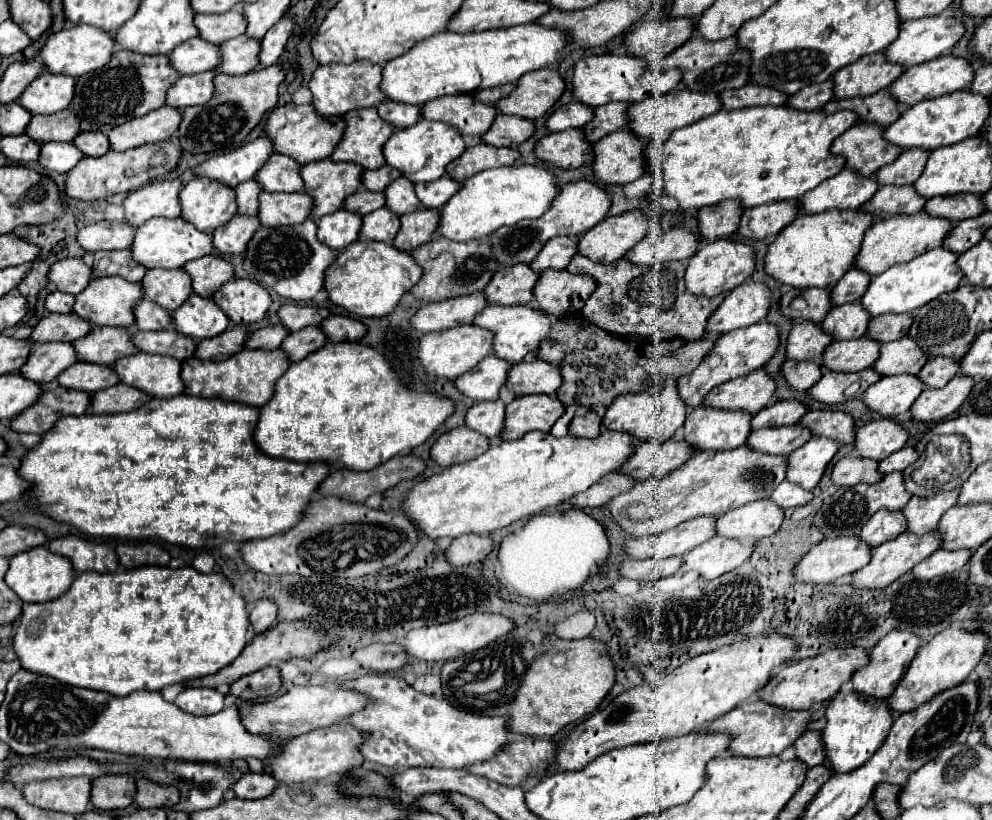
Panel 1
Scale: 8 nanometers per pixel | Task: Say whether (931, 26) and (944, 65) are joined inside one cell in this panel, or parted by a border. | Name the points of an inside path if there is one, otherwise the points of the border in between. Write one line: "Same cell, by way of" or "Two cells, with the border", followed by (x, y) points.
Two cells, with the border (906, 68), (952, 53)

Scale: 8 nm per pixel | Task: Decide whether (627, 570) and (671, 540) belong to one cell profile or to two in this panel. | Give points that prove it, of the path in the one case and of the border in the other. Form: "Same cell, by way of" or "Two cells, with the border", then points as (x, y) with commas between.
Two cells, with the border (628, 559), (663, 559), (670, 558), (673, 556), (683, 557)

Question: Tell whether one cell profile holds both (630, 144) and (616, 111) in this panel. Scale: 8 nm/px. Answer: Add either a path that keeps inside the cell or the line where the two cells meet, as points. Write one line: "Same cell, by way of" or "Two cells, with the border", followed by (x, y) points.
Two cells, with the border (594, 143), (597, 143), (599, 140), (602, 140), (603, 138), (606, 138), (609, 134), (612, 134), (613, 132), (617, 132), (617, 130), (627, 128)

